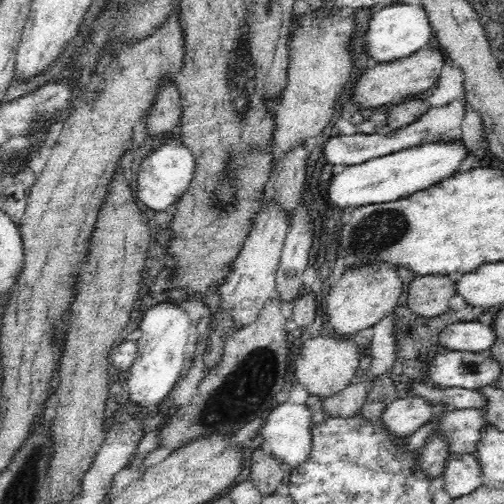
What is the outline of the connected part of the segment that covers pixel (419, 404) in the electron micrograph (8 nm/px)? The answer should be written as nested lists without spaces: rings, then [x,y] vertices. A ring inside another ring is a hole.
[[[412,395],[392,402],[381,417],[394,433],[410,436],[434,418],[434,412],[432,412],[434,406],[436,404],[429,399],[421,395]]]

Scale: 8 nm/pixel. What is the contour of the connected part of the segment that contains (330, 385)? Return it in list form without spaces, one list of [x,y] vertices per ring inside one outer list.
[[[347,336],[308,337],[300,346],[298,361],[295,364],[292,373],[299,384],[304,385],[310,395],[324,399],[351,384],[360,365],[360,351],[358,344]]]

